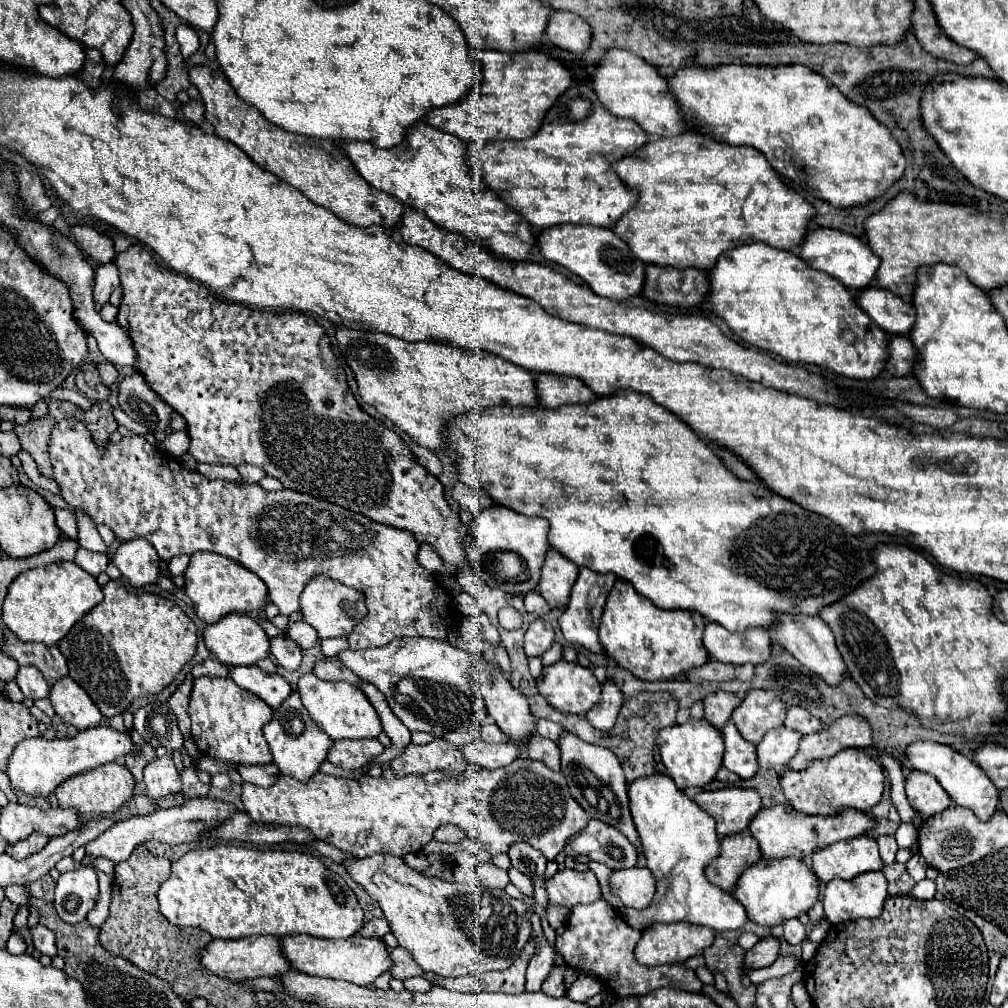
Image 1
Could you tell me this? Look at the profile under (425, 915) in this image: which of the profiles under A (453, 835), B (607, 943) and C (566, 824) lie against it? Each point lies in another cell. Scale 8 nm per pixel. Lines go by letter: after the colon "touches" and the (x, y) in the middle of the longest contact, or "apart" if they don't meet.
A: apart
B: apart
C: touches (377, 853)

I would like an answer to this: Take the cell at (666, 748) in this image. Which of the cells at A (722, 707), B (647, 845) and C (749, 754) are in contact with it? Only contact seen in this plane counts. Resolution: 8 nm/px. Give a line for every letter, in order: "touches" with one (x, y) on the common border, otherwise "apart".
A: touches (712, 725)
B: touches (672, 780)
C: touches (723, 748)

